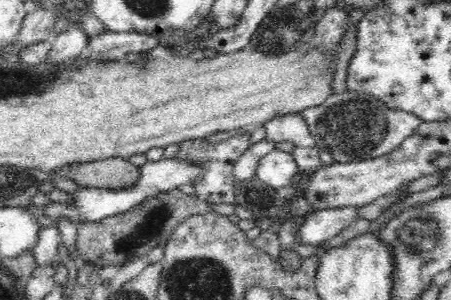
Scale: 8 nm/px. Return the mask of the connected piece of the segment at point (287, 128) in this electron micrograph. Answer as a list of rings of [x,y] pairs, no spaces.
[[[301,113],[283,114],[263,124],[268,142],[292,142],[298,148],[316,147],[306,121]]]

